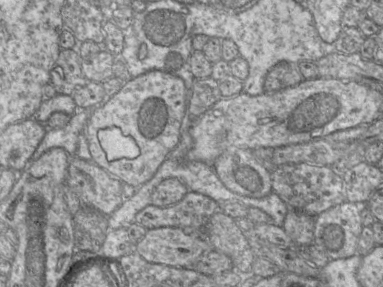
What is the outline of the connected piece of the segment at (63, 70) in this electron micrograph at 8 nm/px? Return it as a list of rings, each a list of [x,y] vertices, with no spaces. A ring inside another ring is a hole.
[[[76,48],[61,49],[50,72],[50,83],[58,94],[71,95],[88,80],[81,68],[81,57]]]

